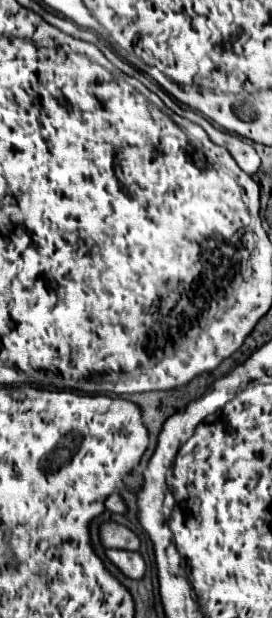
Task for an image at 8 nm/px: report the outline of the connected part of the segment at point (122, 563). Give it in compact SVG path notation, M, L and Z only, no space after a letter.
M106 550L108 560L128 578L142 578L146 564L138 552L128 552L128 550Z

